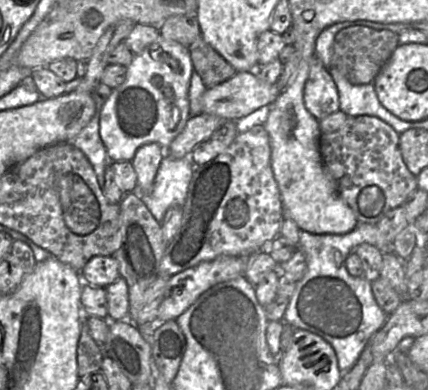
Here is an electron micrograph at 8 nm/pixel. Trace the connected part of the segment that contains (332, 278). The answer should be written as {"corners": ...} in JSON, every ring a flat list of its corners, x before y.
{"corners":[[359,222,352,231,345,234,312,234,300,229,299,238,300,248,306,255,307,270,304,277,297,282,282,322,296,329,307,330,327,341,335,350,339,369,345,373,357,362,369,339,381,329,387,317,373,296,371,282,363,276,350,275,346,269,345,260,361,243,369,243,382,253,393,251,392,243,383,237,376,225]]}

